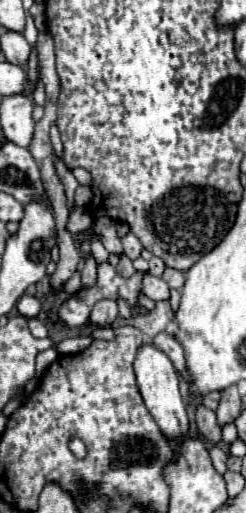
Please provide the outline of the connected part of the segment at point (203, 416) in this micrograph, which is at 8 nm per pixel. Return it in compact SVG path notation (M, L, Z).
M198 406L198 408L196 408L196 424L198 424L200 434L202 434L210 444L220 442L220 426L218 426L216 412L214 412L214 410L208 410L208 408L204 408L204 406Z

